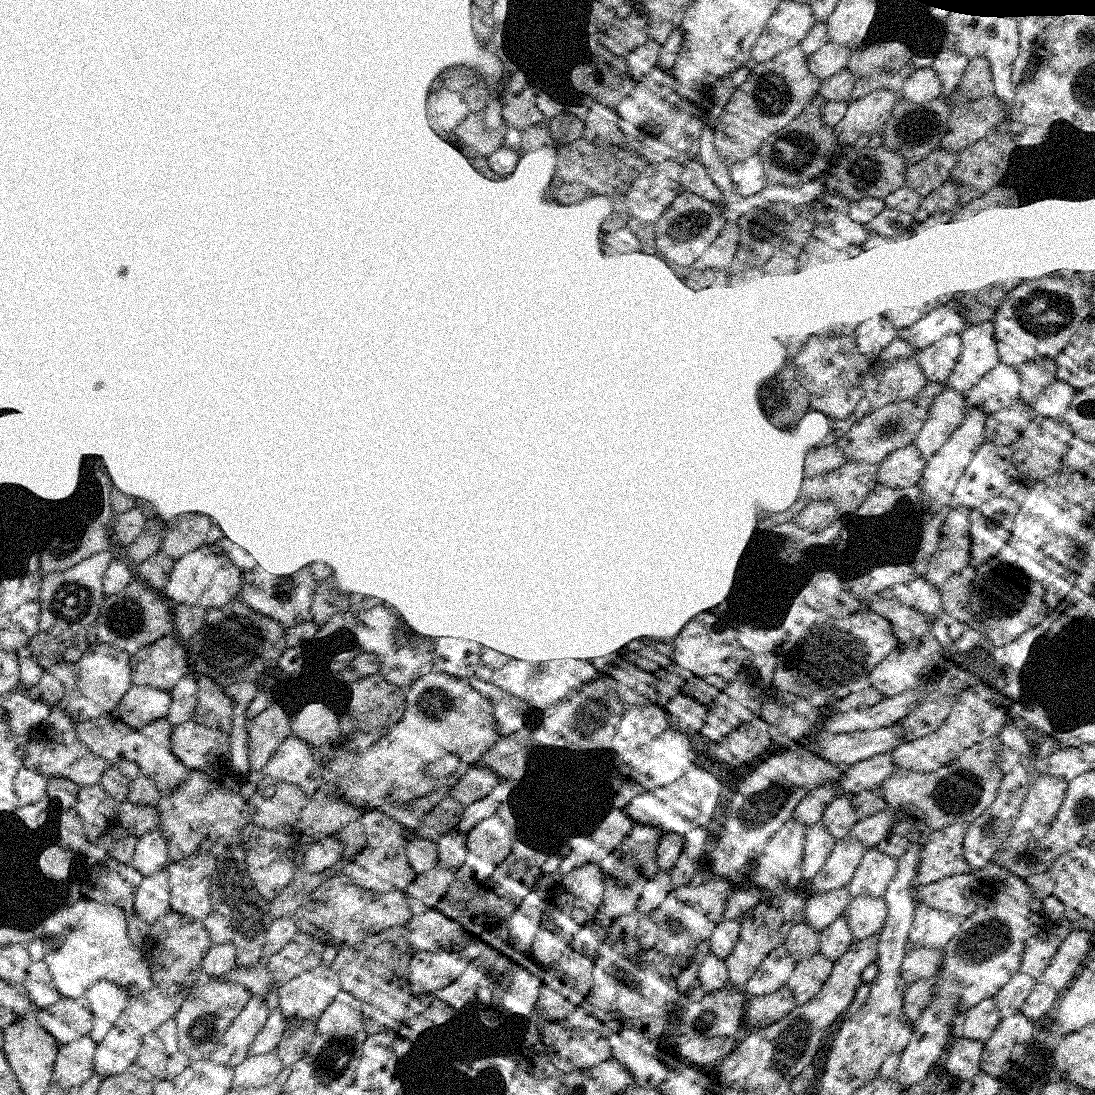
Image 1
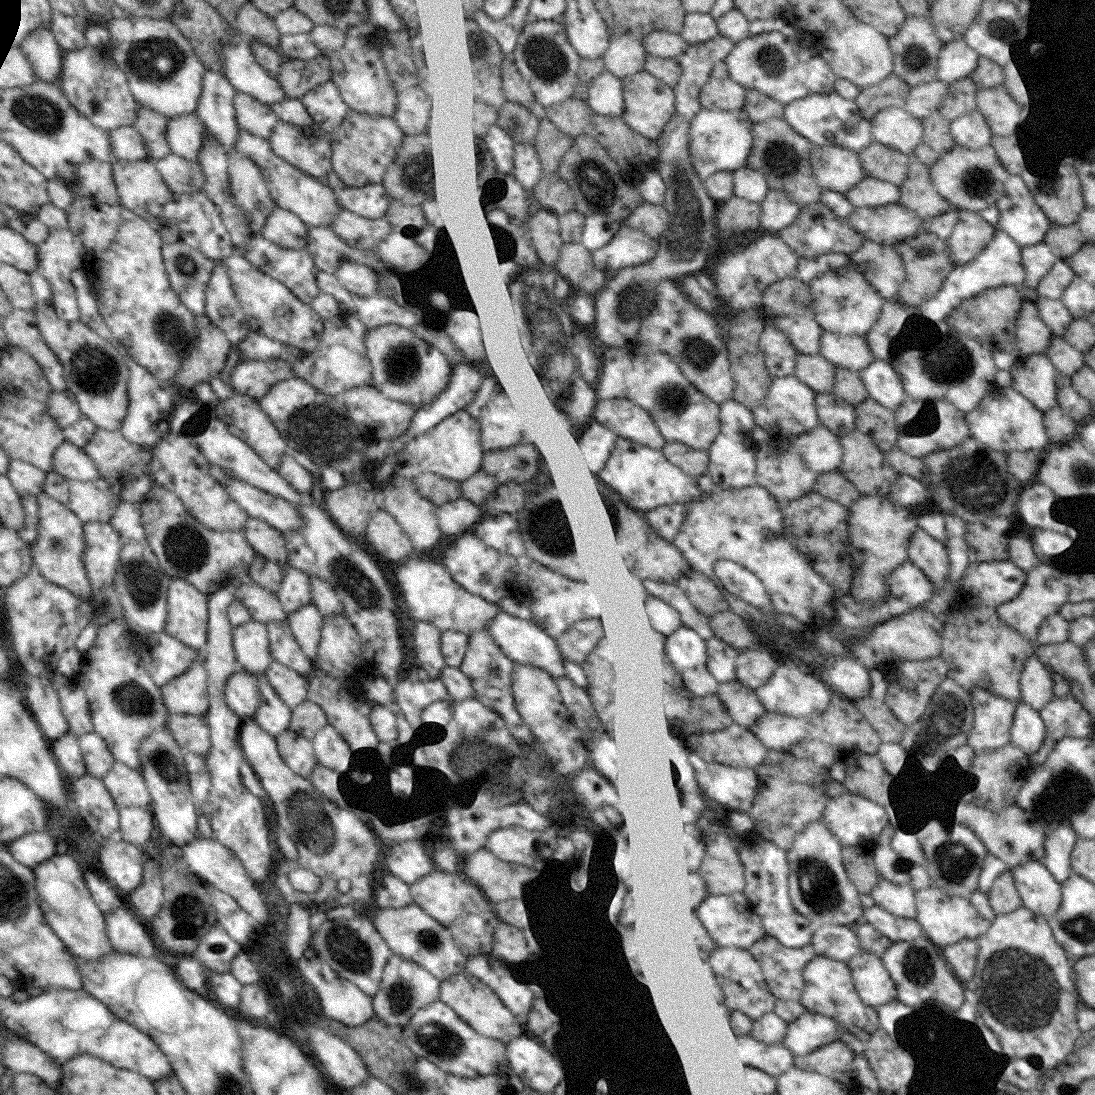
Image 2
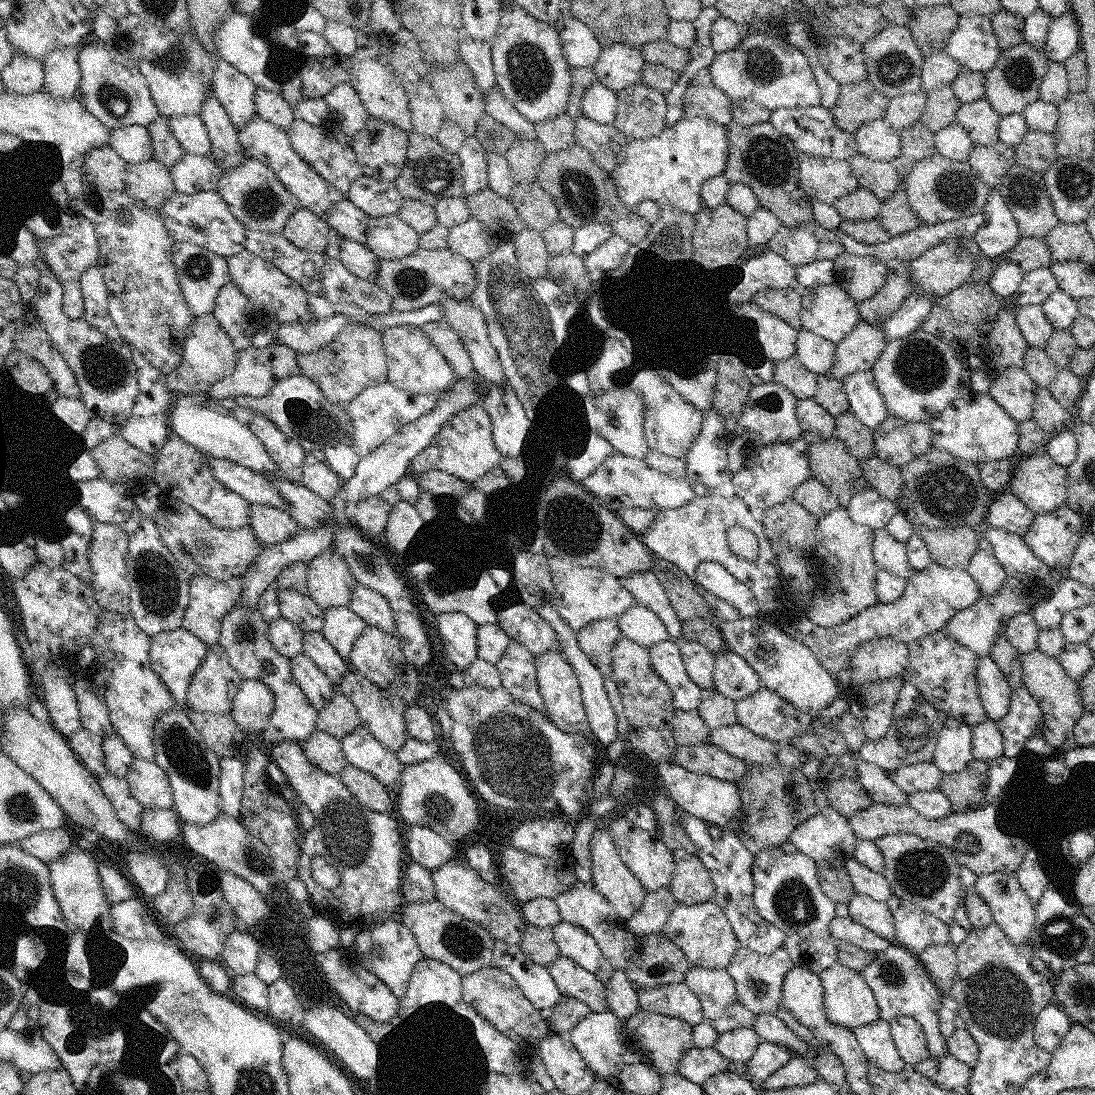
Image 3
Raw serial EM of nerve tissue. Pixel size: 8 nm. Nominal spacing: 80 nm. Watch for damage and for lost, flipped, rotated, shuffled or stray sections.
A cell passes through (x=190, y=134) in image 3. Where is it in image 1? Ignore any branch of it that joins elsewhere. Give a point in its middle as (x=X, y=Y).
(x=1001, y=389)

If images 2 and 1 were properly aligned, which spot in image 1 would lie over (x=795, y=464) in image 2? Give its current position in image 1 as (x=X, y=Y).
(x=400, y=647)

